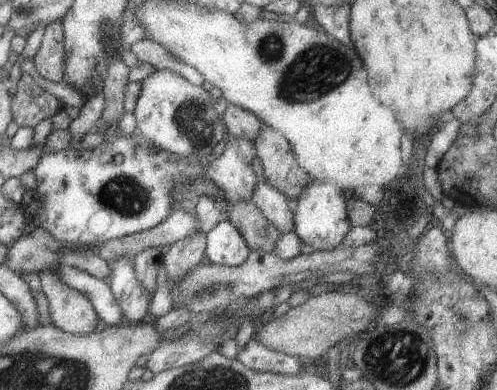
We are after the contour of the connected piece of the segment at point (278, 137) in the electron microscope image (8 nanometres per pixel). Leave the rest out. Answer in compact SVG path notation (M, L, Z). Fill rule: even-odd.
M261 125L253 144L262 167L263 181L284 195L290 204L295 202L303 188L310 182L311 177L297 165L291 144L284 138L283 134L265 125Z

